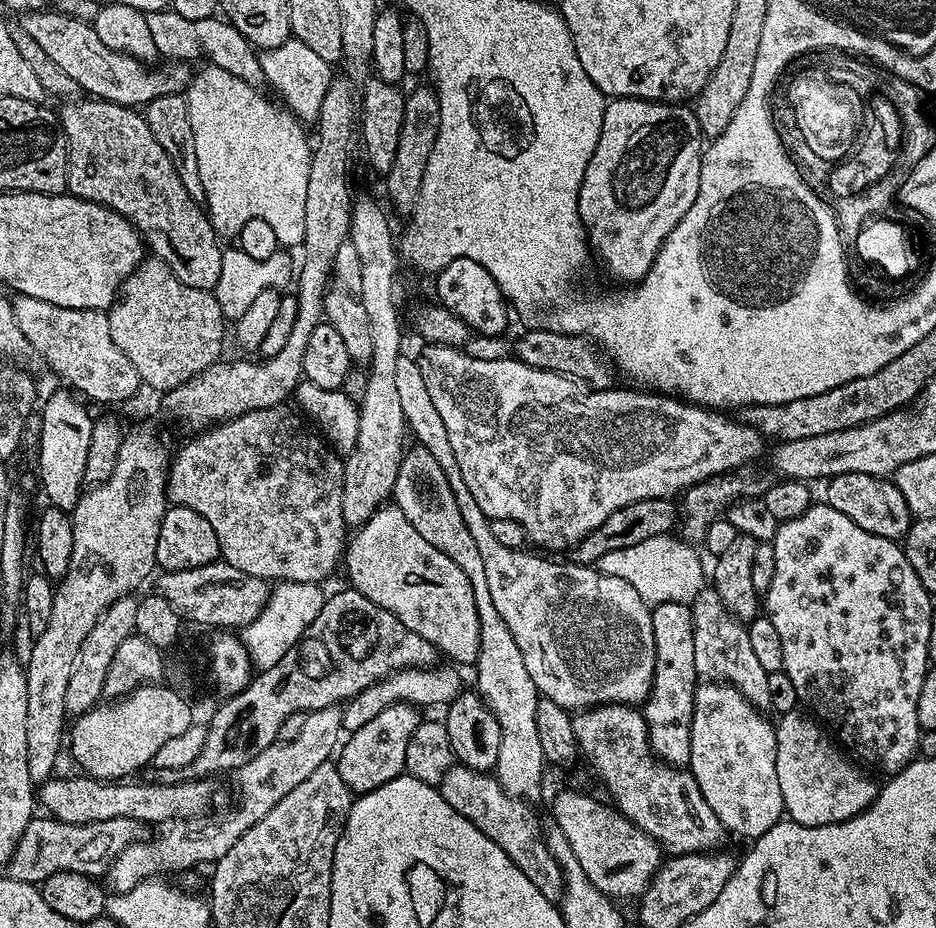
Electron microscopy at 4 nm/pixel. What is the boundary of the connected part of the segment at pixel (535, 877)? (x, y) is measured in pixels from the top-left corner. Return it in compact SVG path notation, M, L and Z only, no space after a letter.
M459 762L446 770L446 778L442 778L438 787L442 798L446 798L446 802L450 802L450 806L462 814L462 818L474 822L474 826L478 826L478 830L482 830L490 842L510 854L514 866L518 866L518 870L522 870L522 874L526 874L526 878L530 878L530 882L534 882L534 886L538 886L548 900L559 902L564 899L564 875L554 854L550 854L546 846L540 820L531 803L507 796L495 775L470 770Z

